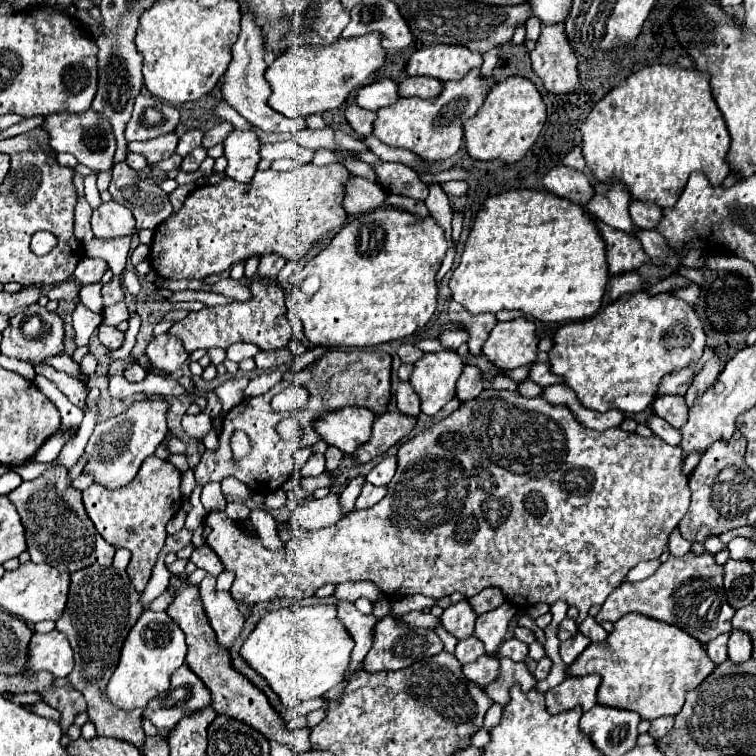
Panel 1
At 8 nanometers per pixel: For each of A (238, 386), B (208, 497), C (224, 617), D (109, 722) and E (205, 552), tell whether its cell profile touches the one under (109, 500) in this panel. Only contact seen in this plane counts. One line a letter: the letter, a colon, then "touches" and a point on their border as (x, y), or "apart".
A: apart
B: apart
C: apart
D: touches (130, 582)
E: apart

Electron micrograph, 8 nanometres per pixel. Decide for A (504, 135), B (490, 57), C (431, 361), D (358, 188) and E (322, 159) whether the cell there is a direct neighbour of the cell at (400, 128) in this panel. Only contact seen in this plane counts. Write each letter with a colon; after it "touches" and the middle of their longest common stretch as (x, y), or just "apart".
A: touches (471, 116)
B: touches (481, 76)
C: apart
D: apart
E: apart

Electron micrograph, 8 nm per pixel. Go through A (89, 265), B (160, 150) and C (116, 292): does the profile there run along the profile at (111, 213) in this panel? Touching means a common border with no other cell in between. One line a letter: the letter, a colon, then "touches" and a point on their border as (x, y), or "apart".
A: apart
B: apart
C: apart

